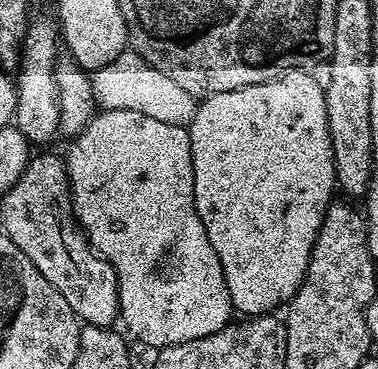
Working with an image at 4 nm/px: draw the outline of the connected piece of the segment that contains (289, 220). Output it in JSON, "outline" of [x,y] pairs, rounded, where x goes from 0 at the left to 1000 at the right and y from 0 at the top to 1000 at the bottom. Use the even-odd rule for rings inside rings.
{"outline":[[[807,187],[759,192],[728,214],[709,214],[685,230],[653,230],[643,241],[611,241],[601,252],[569,252],[529,271],[513,322],[495,341],[505,382],[505,425],[511,428],[511,520],[516,523],[516,566],[537,599],[537,621],[548,621],[548,642],[558,653],[558,675],[579,696],[590,718],[590,751],[601,762],[606,813],[616,818],[619,846],[648,859],[677,859],[730,846],[733,829],[762,824],[807,748],[807,732],[823,696],[823,675],[833,664],[833,642],[854,610],[860,572],[870,564],[886,520],[886,466],[881,461],[881,385],[870,369],[865,339],[865,285],[860,241],[839,214]]]}

